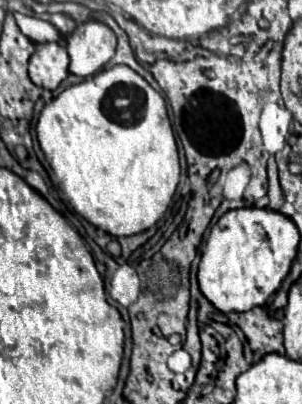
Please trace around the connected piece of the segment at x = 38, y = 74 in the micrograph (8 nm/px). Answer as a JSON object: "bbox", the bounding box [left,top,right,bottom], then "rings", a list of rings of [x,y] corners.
{"bbox":[29,43,69,91],"rings":[[[57,43],[37,45],[29,59],[29,77],[37,87],[55,91],[59,83],[69,75],[67,51]]]}

